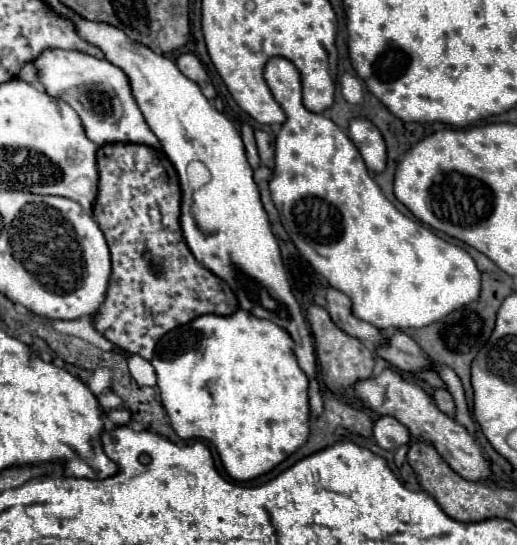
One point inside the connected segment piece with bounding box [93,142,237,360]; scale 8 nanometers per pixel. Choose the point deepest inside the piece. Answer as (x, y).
(156, 285)

